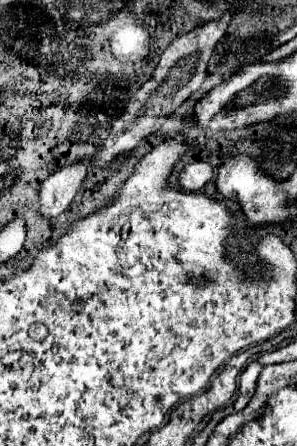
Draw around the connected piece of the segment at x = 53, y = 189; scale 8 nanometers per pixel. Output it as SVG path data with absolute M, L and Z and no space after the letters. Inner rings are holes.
M79 162L57 170L39 186L39 208L37 214L45 218L59 216L69 202L75 198L83 180L87 178L87 168Z

